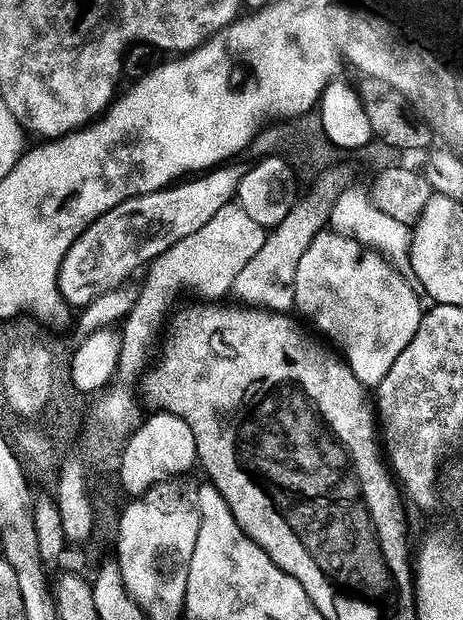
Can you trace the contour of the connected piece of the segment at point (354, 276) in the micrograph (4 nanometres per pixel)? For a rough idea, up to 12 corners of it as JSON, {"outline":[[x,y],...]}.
{"outline":[[330,229],[296,269],[295,310],[368,389],[423,306],[379,252]]}

